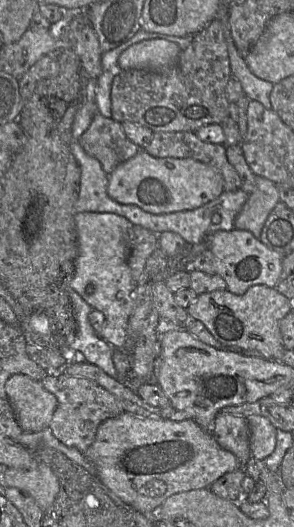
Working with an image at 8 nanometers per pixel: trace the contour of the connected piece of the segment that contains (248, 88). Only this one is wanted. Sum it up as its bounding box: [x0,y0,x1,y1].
[227,40,274,109]

